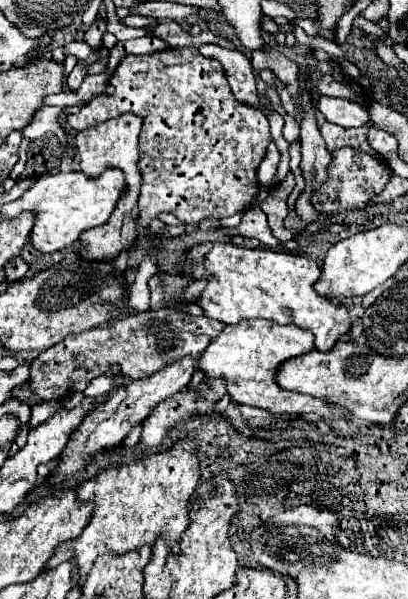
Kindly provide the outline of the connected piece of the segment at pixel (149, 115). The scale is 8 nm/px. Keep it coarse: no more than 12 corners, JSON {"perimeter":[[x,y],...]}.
{"perimeter":[[198,48],[128,54],[72,132],[132,112],[138,222],[244,212],[272,142]]}

